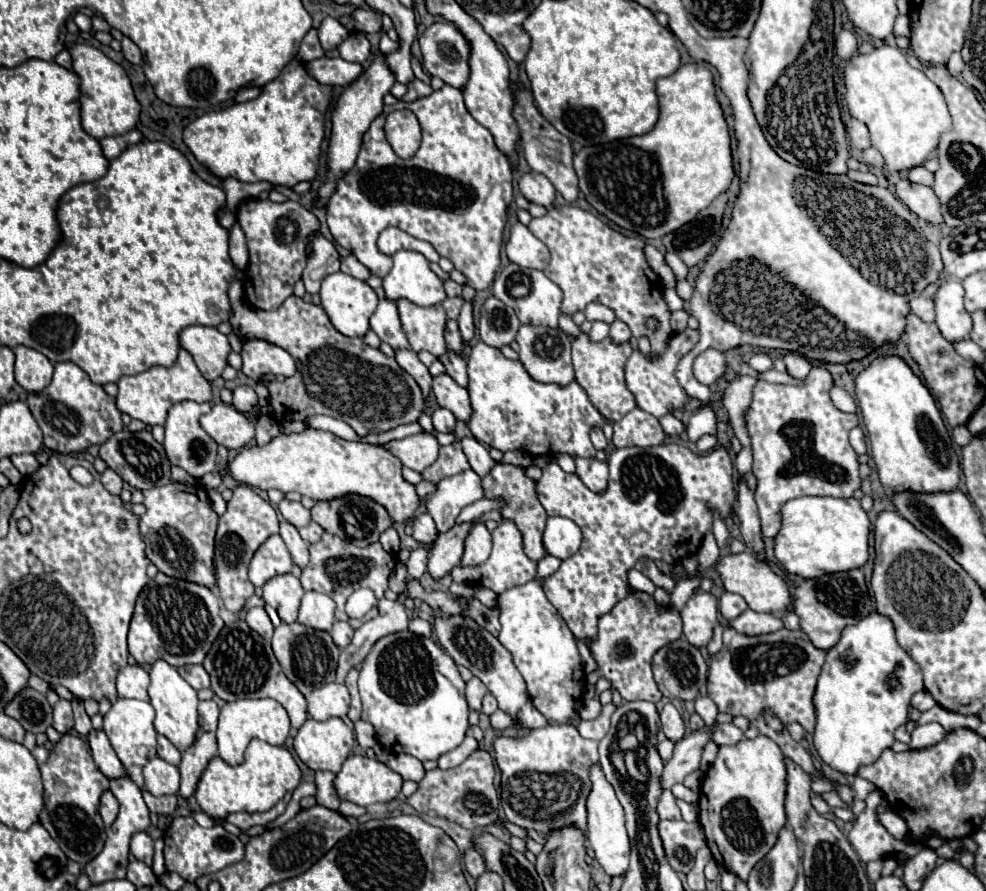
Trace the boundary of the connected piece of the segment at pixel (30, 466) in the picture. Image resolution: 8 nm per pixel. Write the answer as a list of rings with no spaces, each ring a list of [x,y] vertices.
[[[19,454],[19,456],[13,456],[11,460],[23,476],[31,476],[39,468],[39,462],[37,462],[35,454]]]

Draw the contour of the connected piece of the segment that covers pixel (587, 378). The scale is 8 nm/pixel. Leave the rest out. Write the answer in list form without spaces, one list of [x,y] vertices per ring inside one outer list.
[[[561,314],[559,316],[559,330],[565,332],[565,334],[569,334],[569,336],[573,336],[575,380],[587,392],[589,400],[599,408],[599,412],[603,412],[603,416],[609,422],[617,422],[627,412],[631,412],[633,408],[637,408],[637,402],[635,402],[633,394],[629,392],[629,388],[625,384],[625,362],[627,362],[627,358],[633,352],[631,342],[615,344],[609,336],[605,340],[601,340],[601,342],[591,342],[589,336],[567,314]]]

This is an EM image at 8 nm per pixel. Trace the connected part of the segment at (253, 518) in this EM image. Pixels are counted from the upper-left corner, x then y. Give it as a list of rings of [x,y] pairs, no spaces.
[[[237,486],[233,490],[233,498],[227,502],[227,512],[219,518],[217,538],[215,538],[215,556],[213,556],[213,568],[215,568],[215,580],[217,590],[223,606],[231,612],[239,612],[245,602],[255,594],[255,586],[249,580],[249,562],[255,554],[255,550],[273,534],[279,532],[279,520],[273,506],[263,500],[253,488],[249,486]]]

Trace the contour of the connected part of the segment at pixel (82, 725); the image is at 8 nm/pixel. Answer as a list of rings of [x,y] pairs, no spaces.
[[[73,698],[71,704],[73,704],[73,712],[75,712],[75,730],[77,730],[77,734],[81,734],[83,738],[87,738],[89,732],[91,732],[91,718],[87,716],[87,712],[85,712],[85,708],[83,708],[83,700]]]

